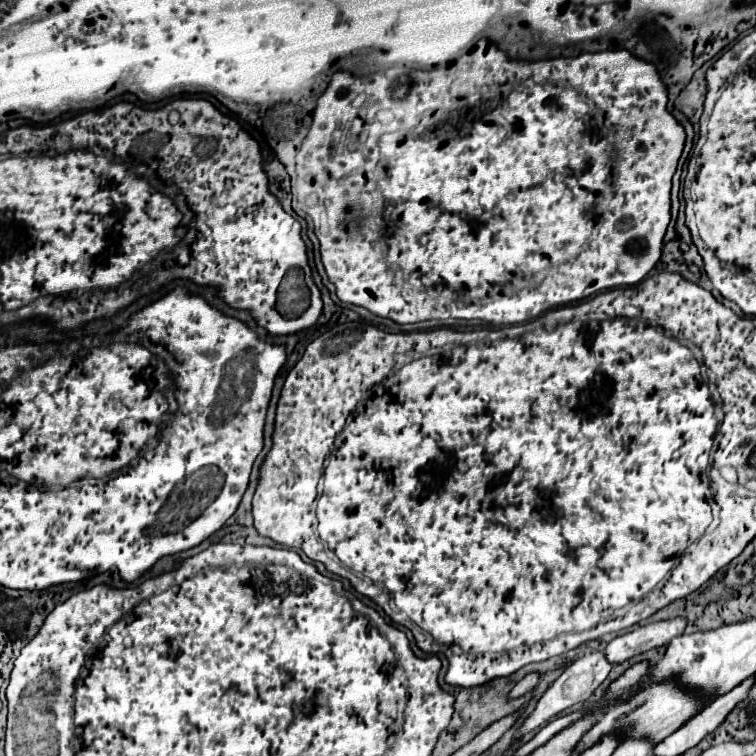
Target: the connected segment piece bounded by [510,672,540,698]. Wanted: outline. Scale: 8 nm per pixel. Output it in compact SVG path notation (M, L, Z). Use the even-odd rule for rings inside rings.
M530 672L530 674L526 674L514 688L512 688L512 692L510 692L510 698L518 698L518 696L522 696L522 694L526 694L528 690L532 690L536 684L540 682L540 674L538 672Z

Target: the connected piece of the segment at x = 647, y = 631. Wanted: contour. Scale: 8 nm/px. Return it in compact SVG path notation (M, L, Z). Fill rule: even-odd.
M682 618L638 626L632 632L616 636L606 646L604 656L606 656L606 660L610 660L610 664L622 664L622 662L630 660L632 656L638 656L646 650L670 644L670 640L680 636L684 632L684 628L686 628L686 620L682 620Z

